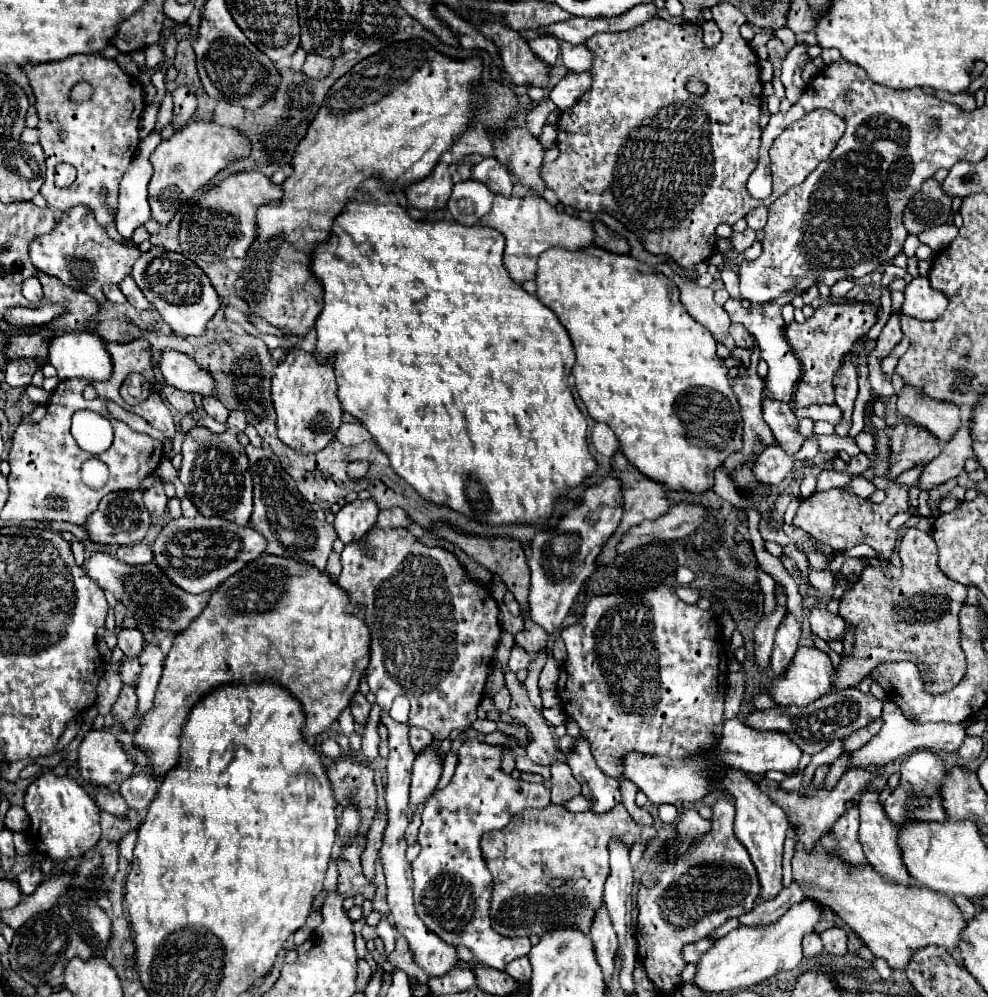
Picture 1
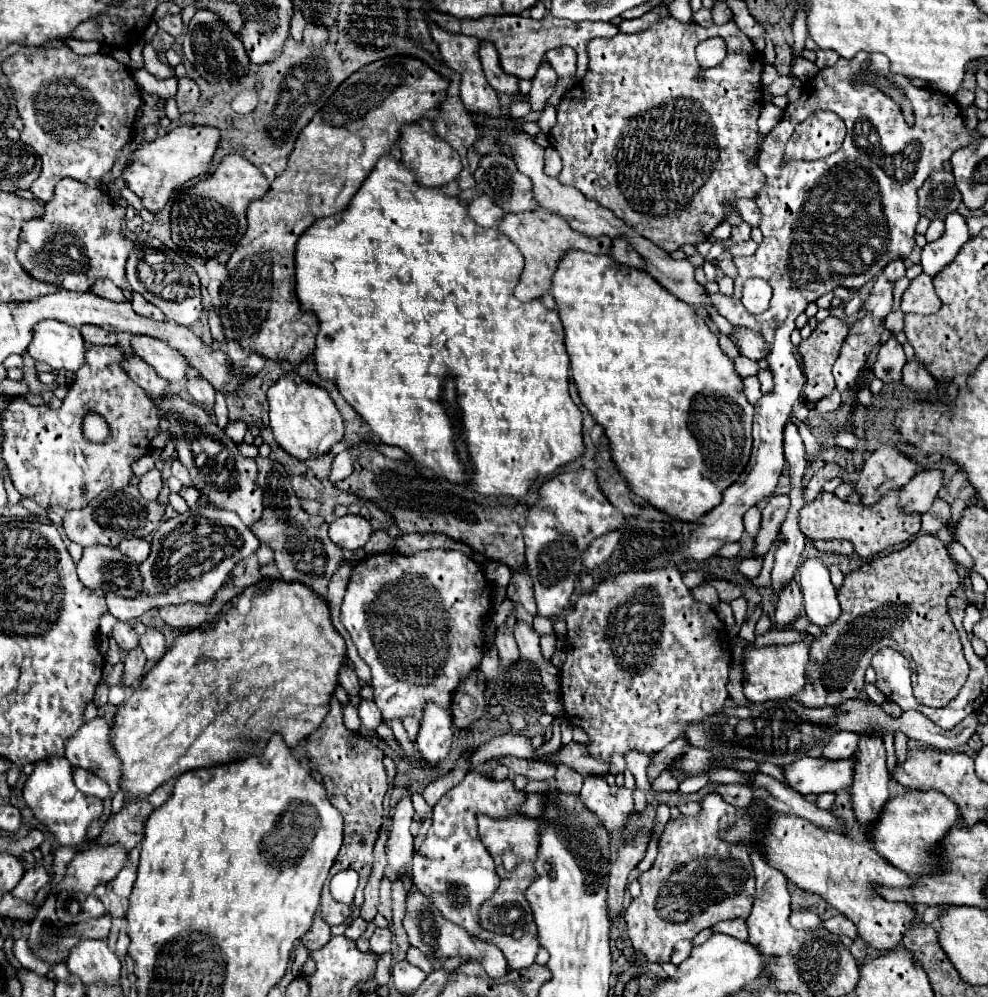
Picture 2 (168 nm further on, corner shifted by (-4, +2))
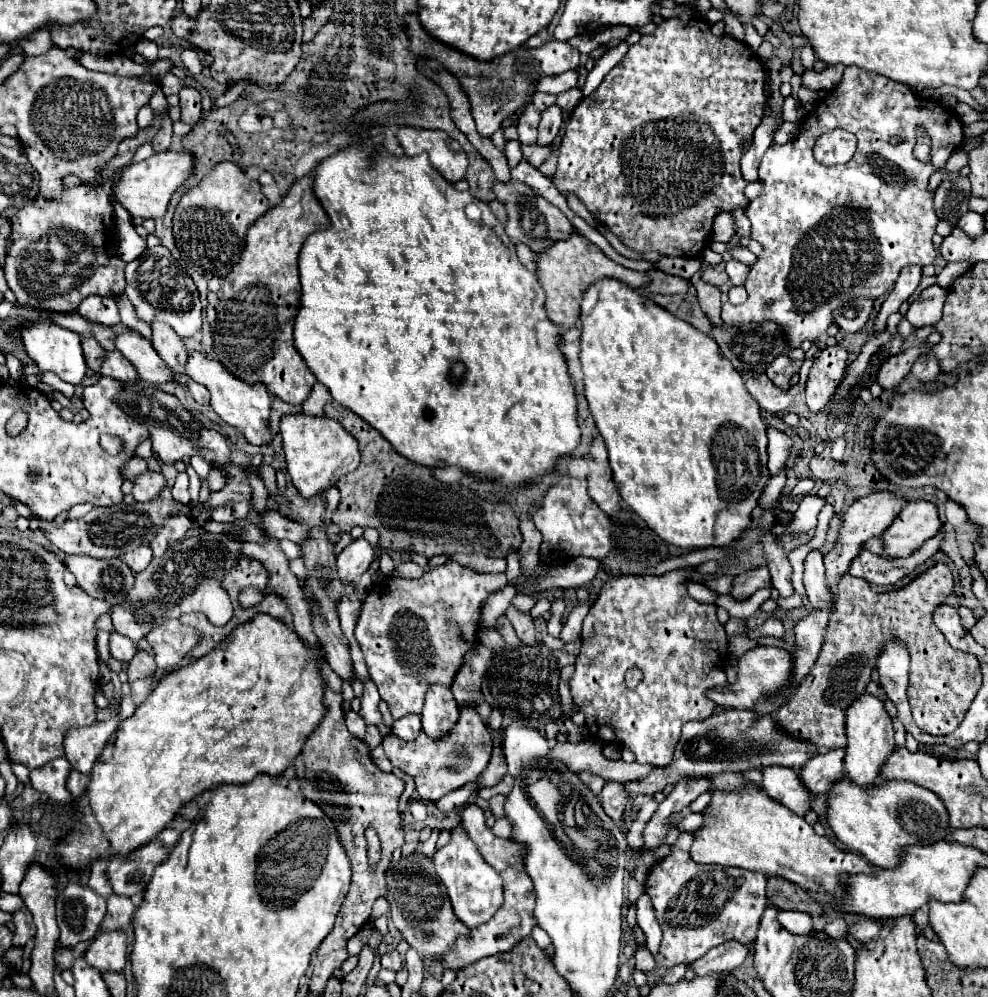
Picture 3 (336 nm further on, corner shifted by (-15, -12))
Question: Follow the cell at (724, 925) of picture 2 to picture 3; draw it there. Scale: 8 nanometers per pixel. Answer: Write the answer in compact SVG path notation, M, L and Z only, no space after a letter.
M728 941L728 943L722 943L720 947L714 947L704 957L690 963L688 967L694 971L696 977L708 975L708 973L724 973L724 971L732 971L732 969L740 967L746 957L748 957L746 945Z

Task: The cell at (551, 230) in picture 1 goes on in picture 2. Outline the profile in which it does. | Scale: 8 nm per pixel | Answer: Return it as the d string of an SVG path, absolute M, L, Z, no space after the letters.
M533 209L531 217L517 217L515 213L505 213L499 219L497 229L501 233L505 233L525 257L525 267L521 271L521 277L519 277L517 285L515 285L515 297L519 301L537 299L537 297L541 297L543 293L549 291L551 277L555 273L557 261L567 249L581 249L581 251L587 251L587 253L593 253L593 255L601 255L601 253L609 253L609 247L611 247L609 237L593 239L593 237L587 237L579 231L573 231L563 217L557 217L555 213L549 213L547 209Z

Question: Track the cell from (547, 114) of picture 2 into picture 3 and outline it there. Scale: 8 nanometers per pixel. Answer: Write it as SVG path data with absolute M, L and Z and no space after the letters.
M528 105L518 123L518 135L520 135L518 141L524 145L534 145L538 123L540 123L540 113L534 109L534 105Z

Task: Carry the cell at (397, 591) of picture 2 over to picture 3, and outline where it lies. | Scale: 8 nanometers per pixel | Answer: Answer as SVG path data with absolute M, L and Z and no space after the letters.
M448 561L446 565L424 573L420 579L392 577L370 589L364 599L354 635L362 647L368 673L376 683L380 697L388 703L394 719L422 711L424 687L428 687L428 683L440 683L444 687L452 685L454 675L464 663L464 657L476 645L476 623L480 619L480 609L486 595L498 591L504 587L504 583L508 583L504 573L478 573L470 567L458 565L456 561Z

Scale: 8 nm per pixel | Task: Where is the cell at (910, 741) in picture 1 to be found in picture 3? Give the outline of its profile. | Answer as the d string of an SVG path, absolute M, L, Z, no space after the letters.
M766 767L764 779L760 783L760 789L774 799L780 801L784 807L794 811L796 815L804 815L812 803L812 795L804 791L804 785L800 783L798 775L788 767Z

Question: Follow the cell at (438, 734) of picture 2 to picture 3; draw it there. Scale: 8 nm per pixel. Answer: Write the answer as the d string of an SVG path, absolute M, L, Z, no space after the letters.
M434 683L428 687L424 695L424 707L422 707L422 729L426 735L440 739L444 737L458 719L458 703L450 689Z

